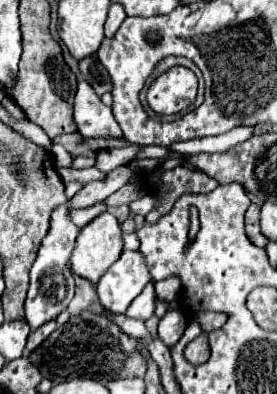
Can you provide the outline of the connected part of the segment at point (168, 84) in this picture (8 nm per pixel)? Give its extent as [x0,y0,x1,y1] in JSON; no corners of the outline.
[147,66,197,114]

